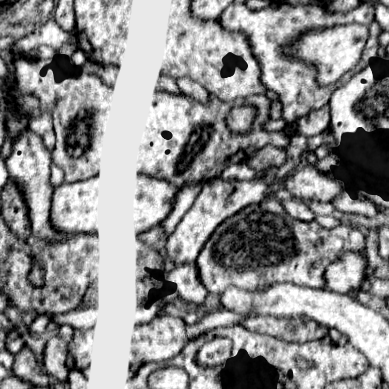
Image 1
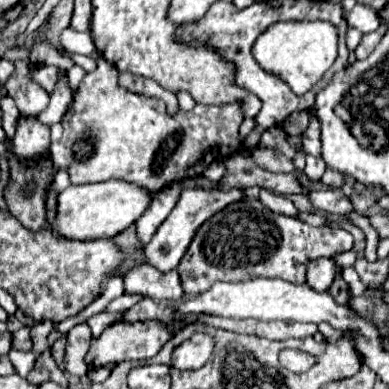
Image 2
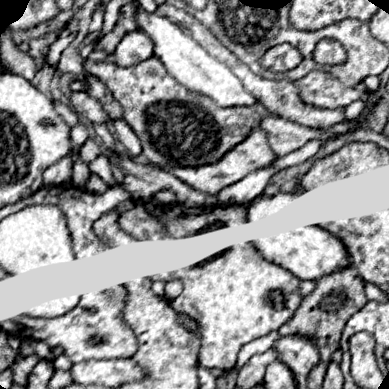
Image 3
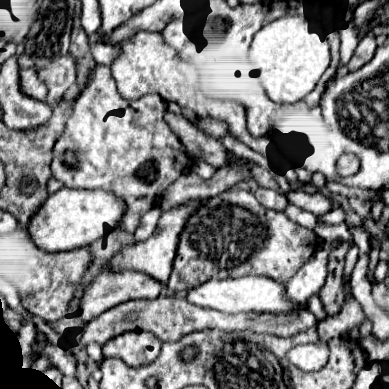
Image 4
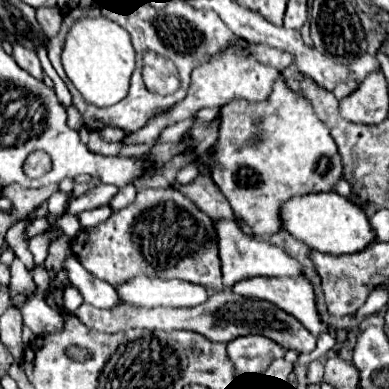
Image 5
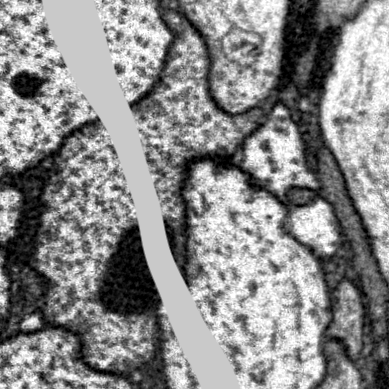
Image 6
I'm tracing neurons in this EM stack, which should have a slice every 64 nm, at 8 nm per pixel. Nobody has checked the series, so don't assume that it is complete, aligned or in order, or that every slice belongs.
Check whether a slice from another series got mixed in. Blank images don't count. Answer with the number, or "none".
6

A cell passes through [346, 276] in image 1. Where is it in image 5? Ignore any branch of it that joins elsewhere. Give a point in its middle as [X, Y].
[100, 294]

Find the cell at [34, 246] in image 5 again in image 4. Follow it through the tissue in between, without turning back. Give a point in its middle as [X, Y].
[352, 257]

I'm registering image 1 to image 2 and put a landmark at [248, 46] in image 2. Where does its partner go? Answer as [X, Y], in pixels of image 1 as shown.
[265, 47]

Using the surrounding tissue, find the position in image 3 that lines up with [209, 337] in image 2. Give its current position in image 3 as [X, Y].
[257, 63]

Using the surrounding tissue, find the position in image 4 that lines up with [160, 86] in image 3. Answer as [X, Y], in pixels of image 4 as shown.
[275, 262]

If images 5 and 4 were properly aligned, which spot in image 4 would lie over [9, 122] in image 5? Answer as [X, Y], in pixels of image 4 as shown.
[379, 122]

